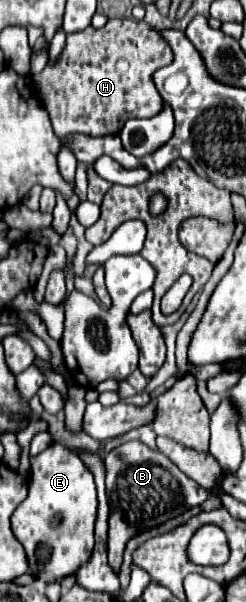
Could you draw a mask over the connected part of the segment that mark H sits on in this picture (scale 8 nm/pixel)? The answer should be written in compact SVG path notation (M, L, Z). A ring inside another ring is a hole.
M111 18L103 28L85 28L81 32L73 32L65 40L65 48L61 56L47 64L39 76L35 76L39 98L43 100L53 130L57 136L67 136L73 132L81 132L87 136L107 136L115 134L115 126L123 126L129 118L149 118L155 116L163 108L163 98L151 82L151 76L157 68L163 68L173 62L173 52L169 42L161 38L161 32L149 28L145 22L127 20L127 18Z

